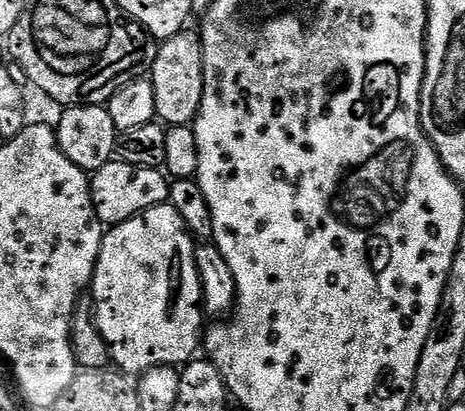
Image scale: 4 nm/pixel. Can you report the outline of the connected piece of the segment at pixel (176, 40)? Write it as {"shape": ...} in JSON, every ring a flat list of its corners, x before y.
{"shape":[[183,29,158,45,151,81,155,88,155,112,166,127,187,126,196,120,203,100,203,44,196,29]]}

